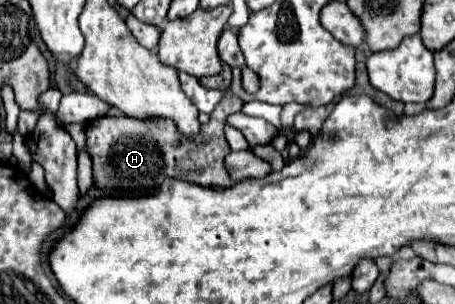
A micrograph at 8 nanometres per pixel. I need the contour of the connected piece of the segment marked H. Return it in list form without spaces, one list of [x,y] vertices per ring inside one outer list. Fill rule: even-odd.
[[[222,96],[220,106],[210,114],[210,122],[194,136],[184,136],[176,124],[166,118],[138,120],[128,116],[100,116],[86,124],[86,152],[92,158],[92,176],[98,188],[108,196],[154,196],[158,194],[164,178],[176,178],[208,188],[228,188],[232,180],[224,168],[224,158],[230,146],[224,138],[224,124],[232,112],[242,110],[240,98]]]

